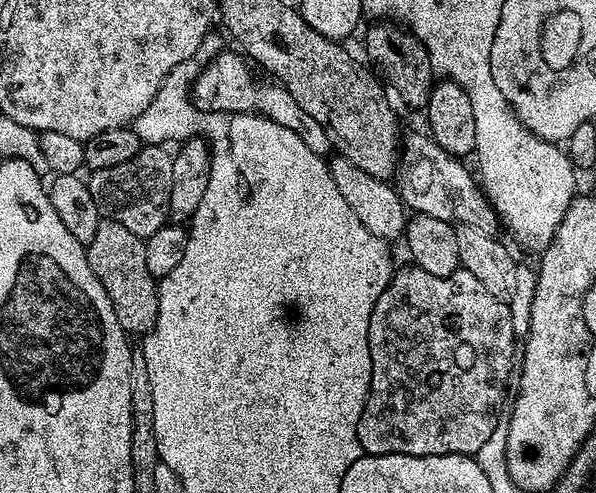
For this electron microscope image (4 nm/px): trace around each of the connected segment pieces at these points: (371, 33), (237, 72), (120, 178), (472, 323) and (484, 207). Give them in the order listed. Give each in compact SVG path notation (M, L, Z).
M384 18L379 22L372 22L372 25L366 28L363 32L365 31L364 48L369 56L367 59L378 69L383 83L393 93L396 91L400 95L402 103L409 104L412 108L420 108L420 110L427 109L434 83L432 53L426 46L422 46L417 36L413 36L411 31L406 30L403 23Z
M222 50L213 60L203 65L191 81L193 84L192 88L190 84L190 95L193 104L201 112L251 112L257 116L265 116L278 122L280 126L294 130L294 134L298 134L298 138L302 138L302 142L306 142L306 146L310 146L314 154L321 158L327 157L327 152L331 153L333 147L326 130L322 130L316 119L310 118L310 114L306 114L306 110L302 110L302 106L298 106L298 102L294 102L294 98L290 98L287 90L279 84L252 84L252 72L247 63L249 61L239 51Z
M144 146L141 147L130 162L121 162L119 166L106 166L106 170L92 172L87 177L86 183L90 194L94 194L94 202L100 207L101 213L109 220L122 222L126 230L131 230L133 234L138 234L141 238L147 238L154 234L163 224L169 223L170 213L170 186L174 178L174 166L172 165L173 153L167 152L169 149L164 146Z
M415 266L408 268L397 267L392 273L392 280L382 290L382 298L374 302L374 310L370 314L370 330L368 341L370 342L370 362L372 363L372 377L370 378L370 390L362 410L362 418L358 430L360 447L367 455L385 456L386 454L402 454L403 456L470 456L475 457L478 450L486 443L486 438L494 434L494 426L502 418L500 412L504 408L504 399L509 399L508 379L513 379L512 355L517 355L518 340L516 344L516 324L512 321L512 312L505 301L494 298L474 274L458 270L449 276L435 276L426 274L426 270Z
M421 132L403 137L402 151L398 156L398 191L405 209L415 210L421 216L453 220L456 224L473 224L495 233L498 217L477 177L468 173L468 168L464 165L467 163L442 150L442 146L435 144L431 135Z

